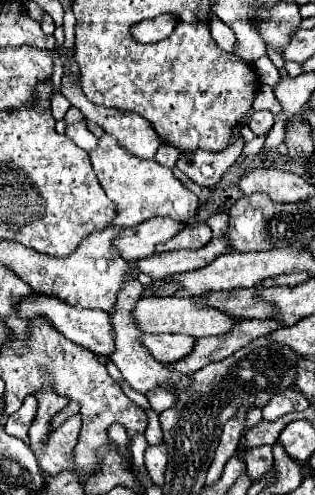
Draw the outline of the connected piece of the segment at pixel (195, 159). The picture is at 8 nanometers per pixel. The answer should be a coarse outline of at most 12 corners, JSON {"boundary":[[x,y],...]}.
{"boundary":[[244,141],[224,151],[198,149],[178,161],[194,183],[212,187],[240,157]]}

